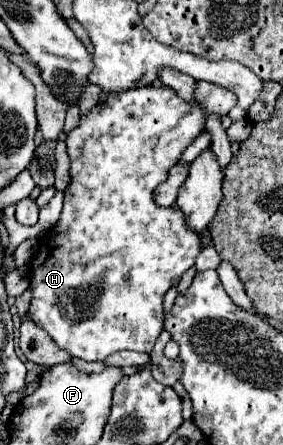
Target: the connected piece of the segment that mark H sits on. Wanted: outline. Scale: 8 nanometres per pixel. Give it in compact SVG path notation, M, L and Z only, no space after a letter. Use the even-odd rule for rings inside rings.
M199 81L195 87L195 99L191 99L191 103L187 103L187 99L179 99L179 95L175 95L173 87L139 87L139 89L131 89L119 95L109 95L105 99L103 109L91 109L91 113L87 117L81 117L77 129L73 129L71 133L67 133L67 153L71 157L71 185L65 189L65 203L63 203L63 211L61 211L61 219L57 221L55 227L51 227L47 233L43 233L39 237L39 251L31 263L31 271L29 271L29 283L33 289L33 299L31 299L31 315L33 319L49 333L49 337L63 349L67 351L71 357L79 357L83 361L105 361L111 353L123 351L123 349L133 349L133 351L145 351L149 353L153 349L155 339L159 337L159 333L163 331L163 297L165 293L179 283L181 275L193 267L199 251L201 251L201 243L199 237L189 231L189 227L185 225L185 215L179 209L163 209L157 207L153 203L153 191L167 179L171 167L175 167L183 155L183 151L193 143L193 139L205 131L205 119L207 115L227 115L237 103L237 95L225 87L219 87L215 83L203 83Z

